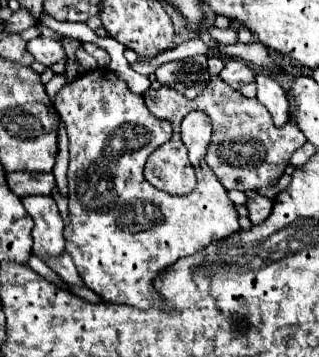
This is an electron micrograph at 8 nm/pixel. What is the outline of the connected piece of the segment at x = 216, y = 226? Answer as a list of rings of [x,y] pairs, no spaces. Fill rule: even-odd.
[[[103,70],[85,72],[71,84],[65,84],[57,98],[55,110],[67,126],[69,134],[69,222],[65,224],[65,252],[77,264],[85,286],[101,296],[105,302],[127,304],[135,308],[161,308],[163,300],[151,286],[155,276],[163,268],[171,266],[183,256],[191,256],[201,248],[207,248],[213,240],[223,240],[233,232],[239,232],[237,210],[227,196],[227,190],[217,182],[213,172],[205,166],[203,156],[211,142],[211,122],[203,112],[191,112],[181,122],[181,140],[187,148],[189,162],[195,168],[195,176],[203,178],[203,191],[193,191],[186,196],[177,196],[153,188],[145,176],[143,166],[151,152],[171,138],[169,120],[157,120],[147,110],[143,96],[133,94],[127,84],[109,70],[109,78]]]

